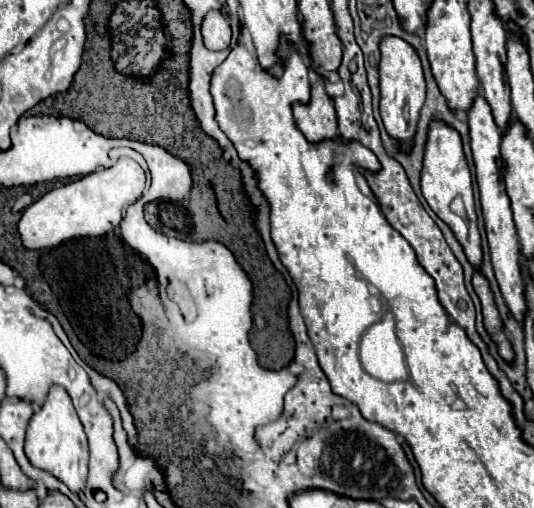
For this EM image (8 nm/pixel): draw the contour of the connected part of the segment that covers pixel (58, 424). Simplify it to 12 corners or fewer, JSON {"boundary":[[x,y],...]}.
{"boundary":[[66,388],[26,430],[34,466],[82,492],[88,440]]}

